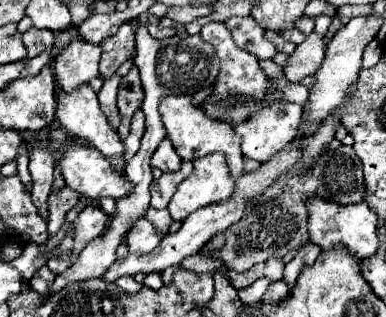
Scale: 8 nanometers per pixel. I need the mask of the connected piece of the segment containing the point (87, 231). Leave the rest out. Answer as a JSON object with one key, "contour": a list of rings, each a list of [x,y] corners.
{"contour":[[[86,206],[80,214],[78,220],[74,222],[76,226],[76,236],[74,236],[74,250],[68,256],[72,262],[76,262],[78,252],[84,248],[84,244],[88,244],[90,240],[94,240],[96,236],[100,236],[106,230],[108,224],[108,216],[98,208],[98,206]]]}

